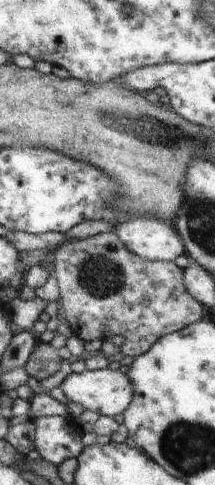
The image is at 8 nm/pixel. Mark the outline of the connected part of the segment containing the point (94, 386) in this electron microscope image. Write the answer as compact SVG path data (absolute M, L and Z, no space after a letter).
M109 367L99 370L75 371L68 374L60 384L61 390L67 398L81 404L85 410L93 410L100 415L111 415L112 417L127 410L131 398L133 398L133 386L125 373L119 369L112 370Z

